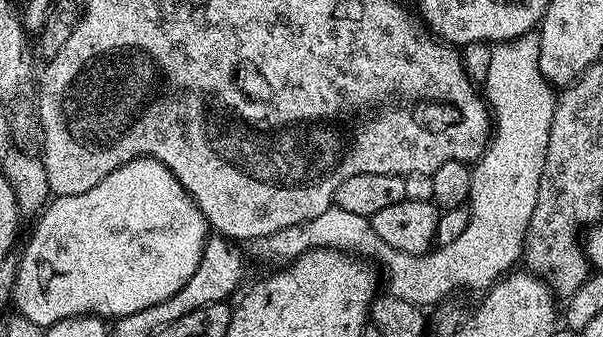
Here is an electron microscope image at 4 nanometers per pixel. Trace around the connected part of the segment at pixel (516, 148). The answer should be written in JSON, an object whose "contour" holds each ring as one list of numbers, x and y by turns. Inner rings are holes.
{"contour":[[537,34,521,35,506,43,493,44,492,61,488,65,484,95,492,112,492,134,489,143,486,144,485,153,473,164,468,226,464,229,464,233,460,233,460,237,456,237,456,241,451,241,449,245,443,247,435,246,425,255,400,253,400,249,392,249,392,245,384,245,384,241,376,237,376,233,370,228,367,216,348,213,348,209,332,205,324,209,324,213,312,217,312,221,300,221,300,225,288,225,288,229,276,229,276,233,262,236,256,243,259,253,266,259,282,259,281,261,293,261,299,259,306,251,323,249,344,251,355,257,365,257,377,264,380,271,382,266,382,271,386,274,385,290,391,296,411,302,421,309,433,308,451,293,457,292,454,291,457,287,486,289,497,283,521,260,526,230,532,221,532,209,536,209,538,204,540,177,544,173,544,157,548,153,548,137,552,129,556,91,546,80,544,73,540,73,540,45]]}

